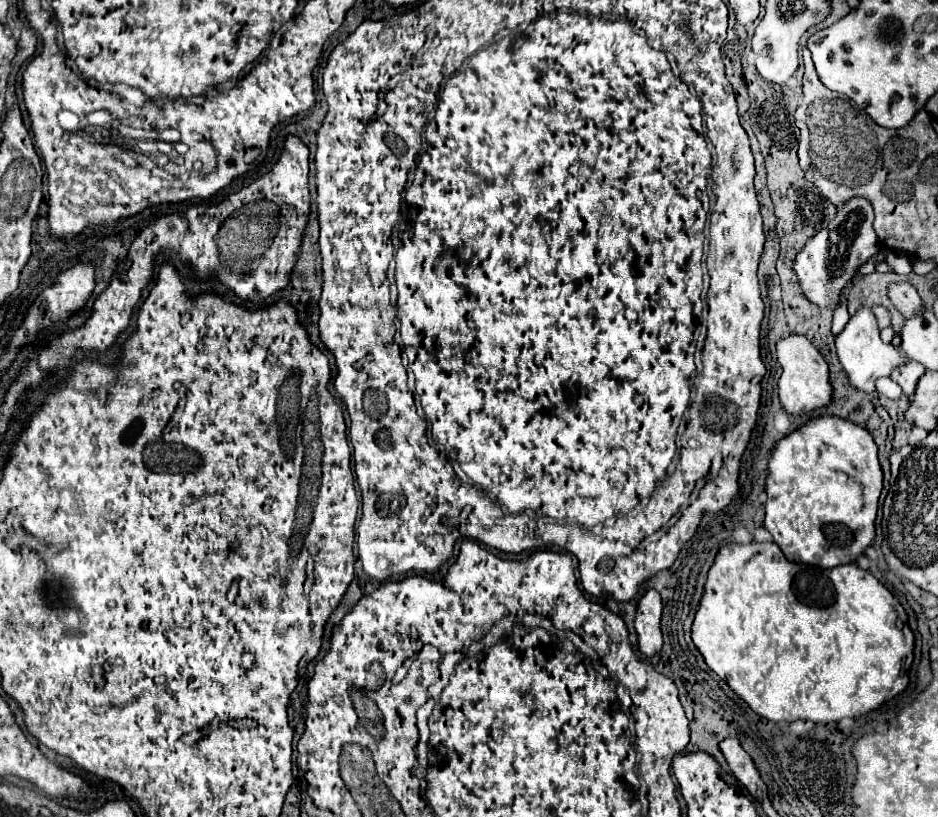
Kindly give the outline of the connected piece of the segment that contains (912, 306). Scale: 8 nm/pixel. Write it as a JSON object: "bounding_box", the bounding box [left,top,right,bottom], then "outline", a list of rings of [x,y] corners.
{"bounding_box":[888,284,922,318],"outline":[[[892,284],[888,290],[888,296],[892,304],[900,310],[904,318],[914,318],[916,314],[922,312],[922,300],[912,284]]]}

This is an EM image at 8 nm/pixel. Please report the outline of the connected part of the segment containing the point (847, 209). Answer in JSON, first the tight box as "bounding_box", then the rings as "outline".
{"bounding_box":[794,198,878,306],"outline":[[[866,198],[848,200],[840,210],[838,216],[828,222],[796,256],[794,272],[798,284],[806,298],[818,306],[838,304],[842,292],[852,284],[856,268],[868,262],[878,252],[878,236],[872,228],[874,212],[872,204]]]}

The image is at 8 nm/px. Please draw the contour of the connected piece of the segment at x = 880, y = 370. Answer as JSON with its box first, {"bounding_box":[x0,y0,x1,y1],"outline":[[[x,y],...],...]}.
{"bounding_box":[836,306,906,394],"outline":[[[862,306],[860,310],[856,310],[854,316],[850,316],[844,330],[836,336],[836,350],[838,350],[842,368],[850,378],[850,384],[868,394],[872,394],[876,390],[874,384],[878,378],[890,376],[894,368],[900,368],[906,364],[906,356],[900,348],[896,348],[890,342],[888,344],[882,342],[880,330],[878,330],[878,320],[876,320],[872,308],[868,308],[868,306]]]}

